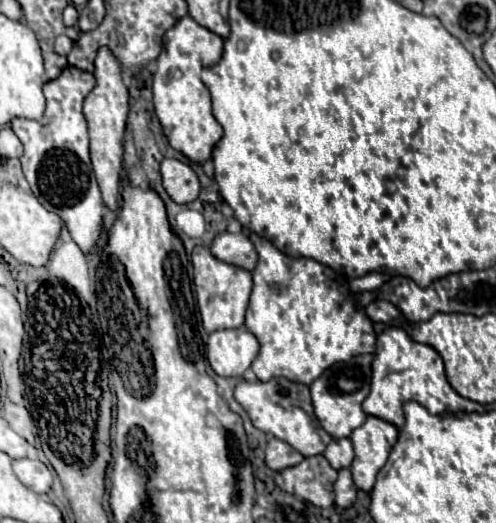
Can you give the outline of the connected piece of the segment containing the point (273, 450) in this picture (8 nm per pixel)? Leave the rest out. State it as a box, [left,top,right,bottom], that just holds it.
[265,438,303,472]

